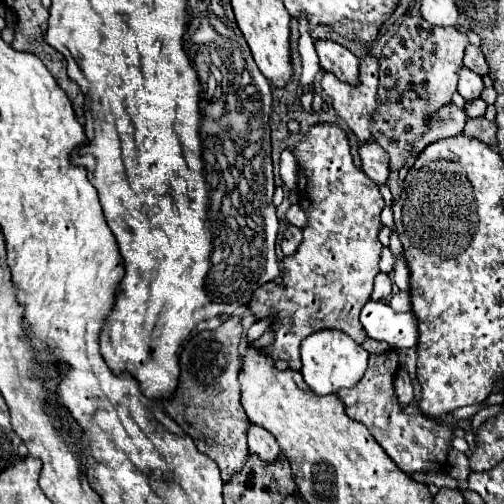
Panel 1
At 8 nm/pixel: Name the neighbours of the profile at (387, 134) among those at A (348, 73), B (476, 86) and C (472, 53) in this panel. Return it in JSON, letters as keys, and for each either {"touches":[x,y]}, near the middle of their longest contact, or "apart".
{"A":"apart","B":{"touches":[456,77]},"C":{"touches":[463,53]}}

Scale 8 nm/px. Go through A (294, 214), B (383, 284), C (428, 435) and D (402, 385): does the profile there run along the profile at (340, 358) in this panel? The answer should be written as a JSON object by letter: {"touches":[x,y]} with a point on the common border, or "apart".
{"A":"apart","B":"apart","C":{"touches":[358,379]},"D":"apart"}

